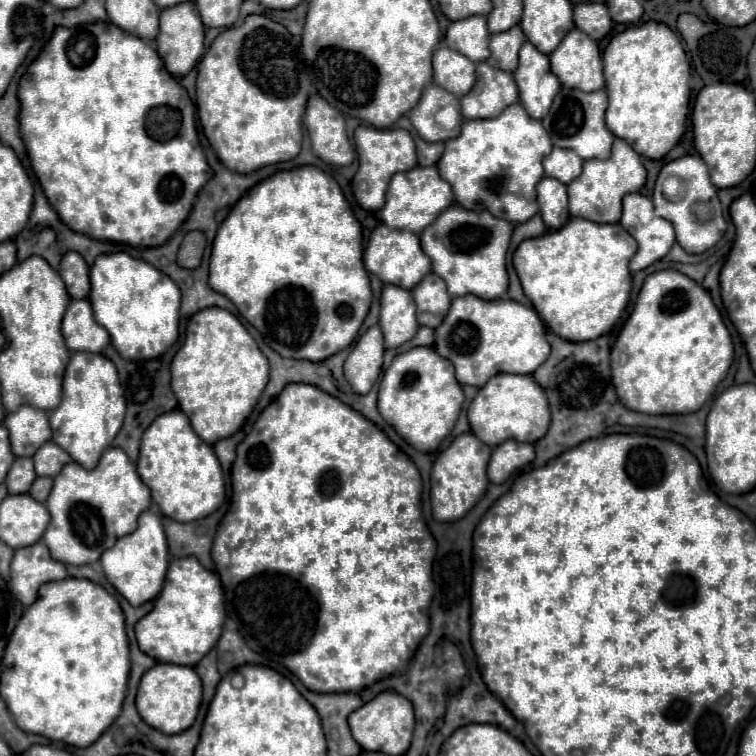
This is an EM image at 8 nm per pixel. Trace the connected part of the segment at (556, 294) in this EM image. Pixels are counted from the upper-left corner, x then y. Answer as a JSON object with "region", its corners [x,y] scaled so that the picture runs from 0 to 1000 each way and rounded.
{"region":[[[754,290],[741,306],[725,306],[714,313],[690,319],[680,335],[680,356],[693,380],[693,390],[704,398],[728,438],[749,451],[783,451],[802,443],[831,403],[836,385],[831,348],[839,335],[841,316],[836,316],[820,295],[796,298],[778,290]]]}

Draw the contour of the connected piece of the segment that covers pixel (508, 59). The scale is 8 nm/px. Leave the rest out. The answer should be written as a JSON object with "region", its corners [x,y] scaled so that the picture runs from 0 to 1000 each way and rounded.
{"region":[[[683,33],[667,44],[651,46],[651,89],[661,89],[664,94],[680,94],[685,89],[685,67],[696,57],[693,41]]]}

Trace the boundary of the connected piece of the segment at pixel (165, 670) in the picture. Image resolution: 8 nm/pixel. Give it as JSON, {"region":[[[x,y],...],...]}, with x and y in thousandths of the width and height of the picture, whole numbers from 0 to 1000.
{"region":[[[206,877],[201,885],[196,885],[185,901],[180,919],[180,935],[185,948],[198,962],[222,972],[246,967],[257,956],[265,930],[267,930],[267,901],[262,890],[254,882],[238,882],[225,877]]]}

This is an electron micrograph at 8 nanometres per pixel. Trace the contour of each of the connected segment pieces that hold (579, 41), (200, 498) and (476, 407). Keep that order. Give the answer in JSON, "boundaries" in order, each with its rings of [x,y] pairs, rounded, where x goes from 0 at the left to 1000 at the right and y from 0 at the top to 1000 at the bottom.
{"boundaries":[[[[757,38],[728,73],[730,97],[746,115],[791,120],[802,112],[794,62],[767,38]]],[[[230,541],[225,546],[217,546],[201,557],[201,562],[188,575],[185,589],[185,604],[183,604],[183,628],[190,634],[190,639],[198,644],[201,663],[212,671],[214,681],[233,687],[233,689],[259,689],[270,687],[278,679],[283,679],[291,665],[296,663],[299,647],[296,647],[296,631],[294,618],[288,612],[288,604],[280,594],[280,589],[270,586],[251,565],[249,549],[243,549],[238,541]]],[[[661,493],[632,517],[632,522],[619,538],[619,557],[624,573],[648,591],[661,589],[669,581],[683,581],[688,586],[709,586],[722,575],[728,565],[728,536],[720,515],[706,504],[704,496]]]]}

